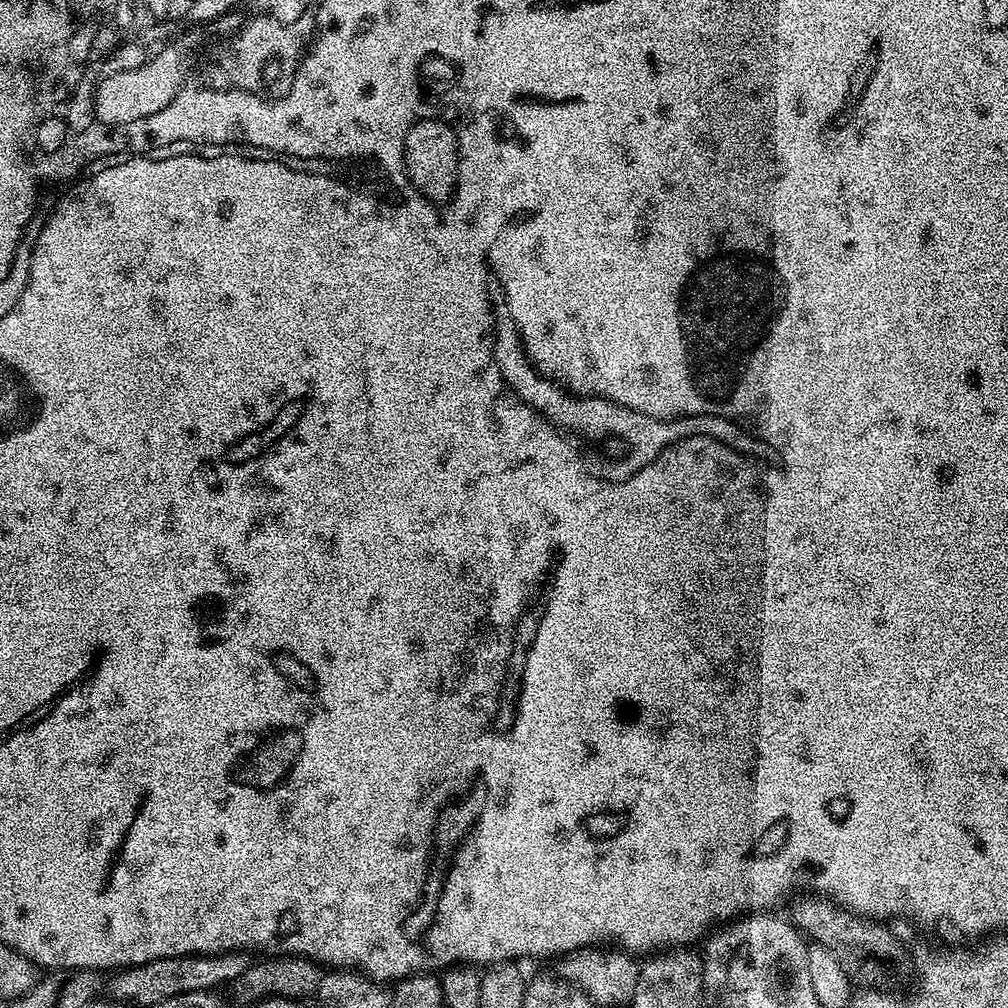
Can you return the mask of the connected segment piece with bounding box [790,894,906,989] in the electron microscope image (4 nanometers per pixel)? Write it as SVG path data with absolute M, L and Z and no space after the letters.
M815 894L797 895L791 904L790 923L809 941L830 950L853 985L883 989L906 964L906 948L904 952L899 938L888 929L891 927L887 923L847 912L839 904L833 904L831 899Z

